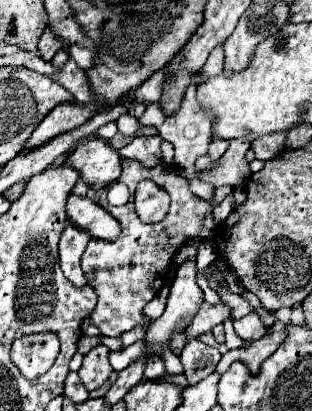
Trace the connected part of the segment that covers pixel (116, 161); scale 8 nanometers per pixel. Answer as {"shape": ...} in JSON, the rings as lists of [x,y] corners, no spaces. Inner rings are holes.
{"shape":[[[92,138],[76,146],[66,160],[80,172],[80,178],[92,188],[104,188],[112,184],[122,172],[122,158],[108,140]]]}

